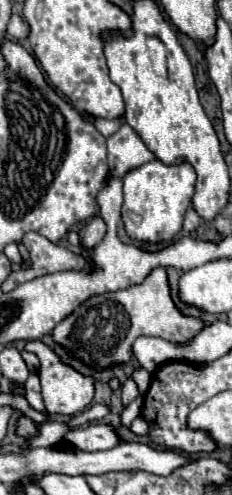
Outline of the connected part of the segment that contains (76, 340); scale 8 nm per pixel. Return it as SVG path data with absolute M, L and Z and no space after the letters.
M154 268L140 284L116 292L104 292L104 296L88 298L52 330L52 338L86 366L106 370L130 360L132 344L138 336L160 336L170 342L186 342L204 326L206 324L202 324L200 320L188 318L178 312L170 298L166 270Z

